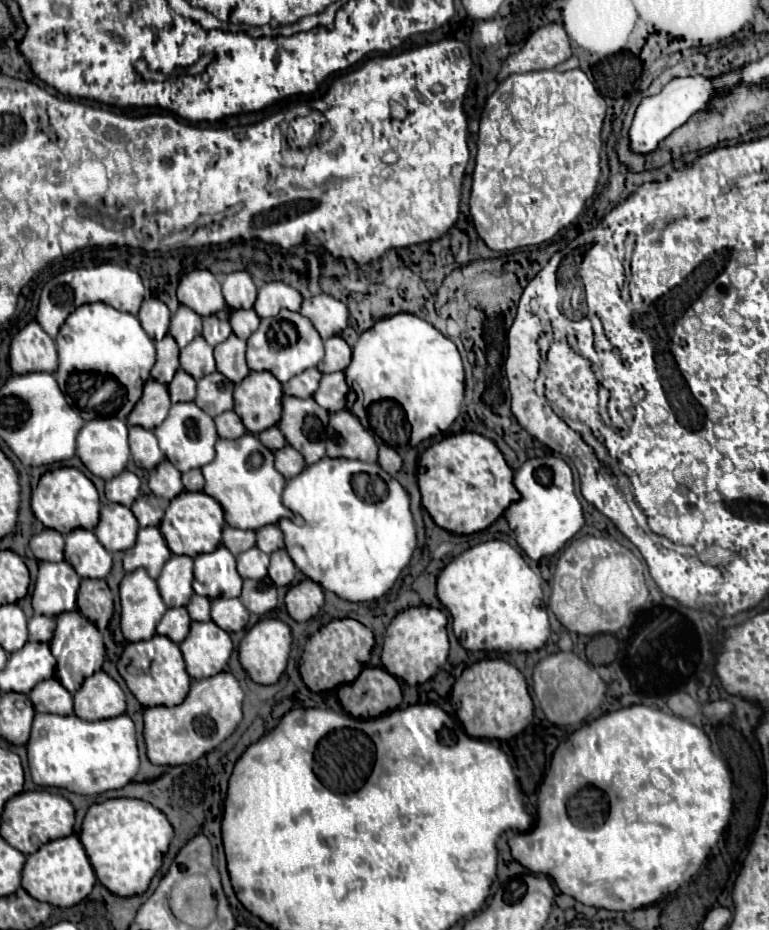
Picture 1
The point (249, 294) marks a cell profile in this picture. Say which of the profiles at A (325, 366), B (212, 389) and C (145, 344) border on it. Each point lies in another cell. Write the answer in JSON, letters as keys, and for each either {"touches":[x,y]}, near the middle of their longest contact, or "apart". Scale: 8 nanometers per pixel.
{"A":"apart","B":"apart","C":"apart"}

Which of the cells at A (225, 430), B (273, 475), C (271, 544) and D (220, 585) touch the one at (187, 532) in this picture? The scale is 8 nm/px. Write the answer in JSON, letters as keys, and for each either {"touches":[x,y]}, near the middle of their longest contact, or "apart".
{"A":"apart","B":{"touches":[219,505]},"C":"apart","D":{"touches":[207,552]}}

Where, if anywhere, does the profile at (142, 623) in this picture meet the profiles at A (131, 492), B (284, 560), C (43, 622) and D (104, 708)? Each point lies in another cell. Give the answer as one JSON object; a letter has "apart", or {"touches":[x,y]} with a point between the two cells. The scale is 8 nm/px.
{"A":"apart","B":"apart","C":"apart","D":"apart"}

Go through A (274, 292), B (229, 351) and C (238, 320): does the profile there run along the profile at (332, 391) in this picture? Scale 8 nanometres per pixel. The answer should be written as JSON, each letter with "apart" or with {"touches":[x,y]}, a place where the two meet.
{"A":"apart","B":"apart","C":"apart"}

